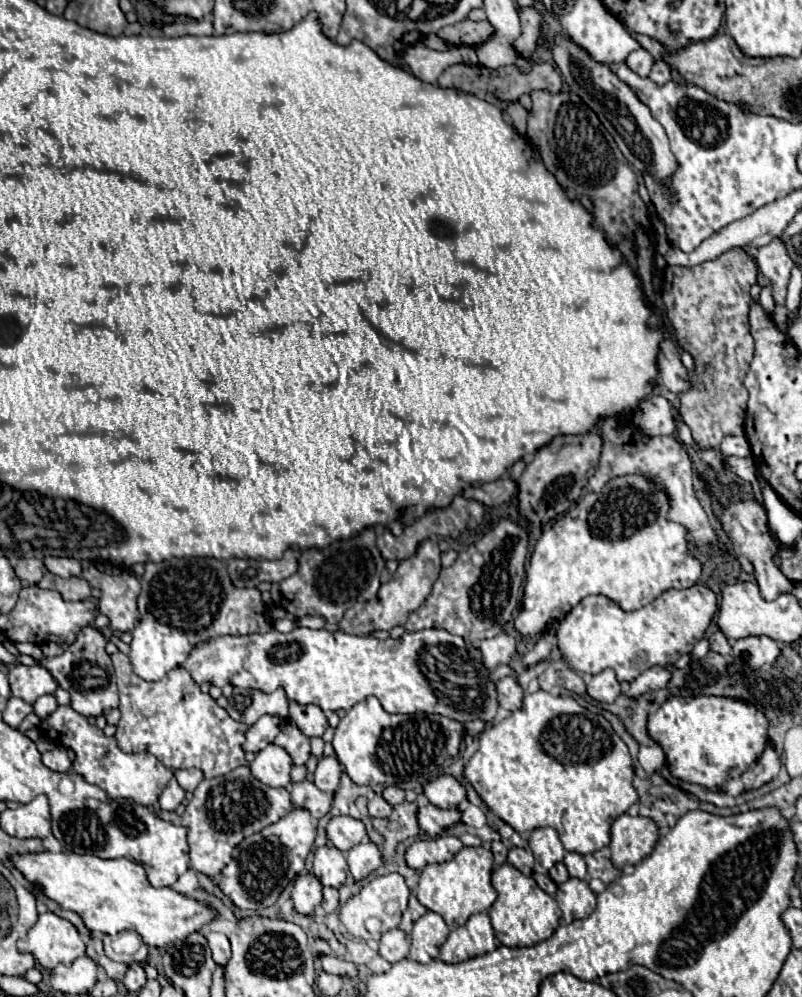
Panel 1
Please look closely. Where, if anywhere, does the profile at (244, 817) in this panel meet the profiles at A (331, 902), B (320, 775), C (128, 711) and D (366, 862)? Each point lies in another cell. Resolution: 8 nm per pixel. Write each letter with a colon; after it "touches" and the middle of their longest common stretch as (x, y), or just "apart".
A: apart
B: apart
C: touches (226, 772)
D: apart

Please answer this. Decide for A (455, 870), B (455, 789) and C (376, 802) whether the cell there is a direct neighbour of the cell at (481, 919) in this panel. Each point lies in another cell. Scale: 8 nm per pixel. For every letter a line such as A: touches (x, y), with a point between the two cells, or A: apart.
A: touches (468, 919)
B: apart
C: apart

